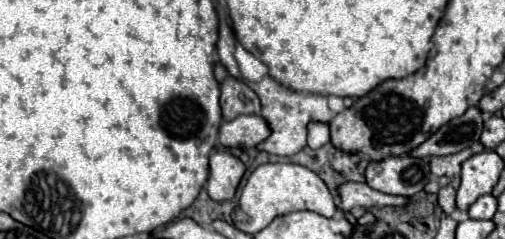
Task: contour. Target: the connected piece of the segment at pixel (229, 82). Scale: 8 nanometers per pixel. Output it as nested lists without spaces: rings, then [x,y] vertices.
[[[228,76],[220,84],[220,90],[222,90],[220,104],[222,104],[222,118],[224,120],[234,120],[240,114],[256,114],[256,116],[260,114],[258,96],[242,80]]]

